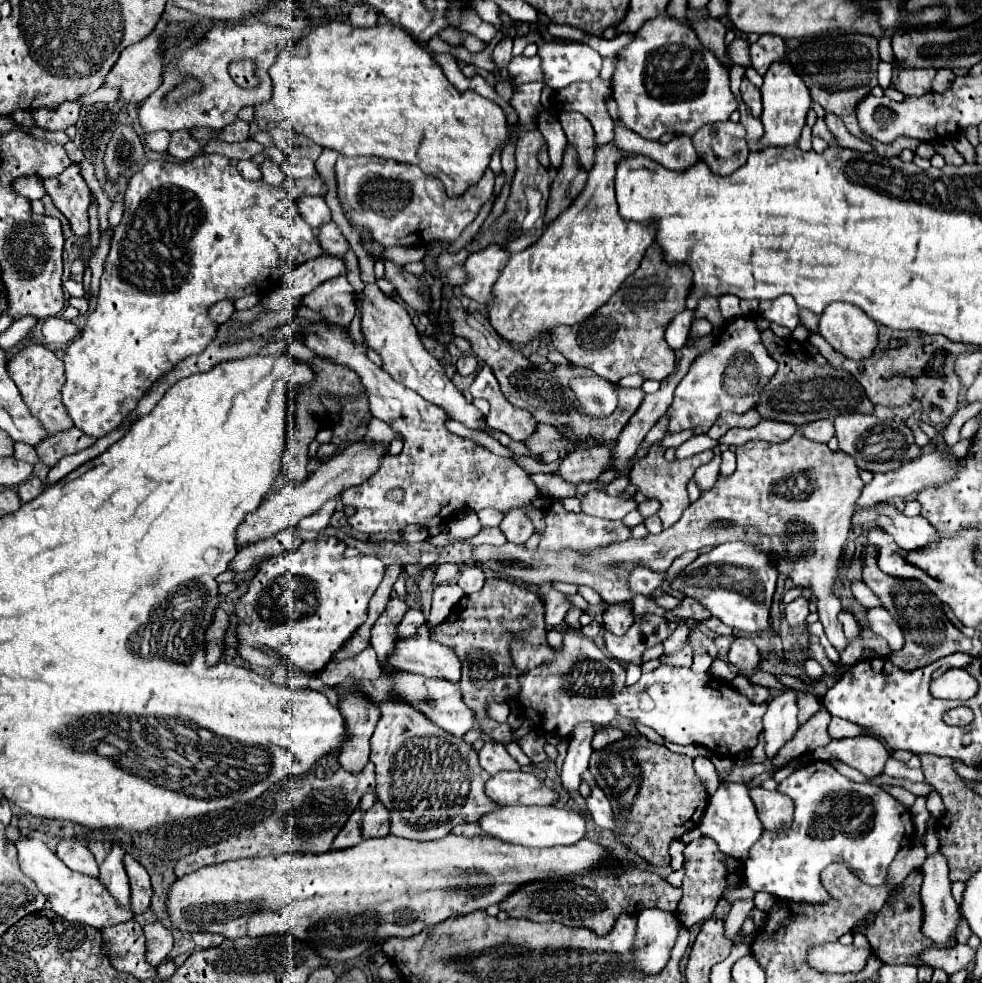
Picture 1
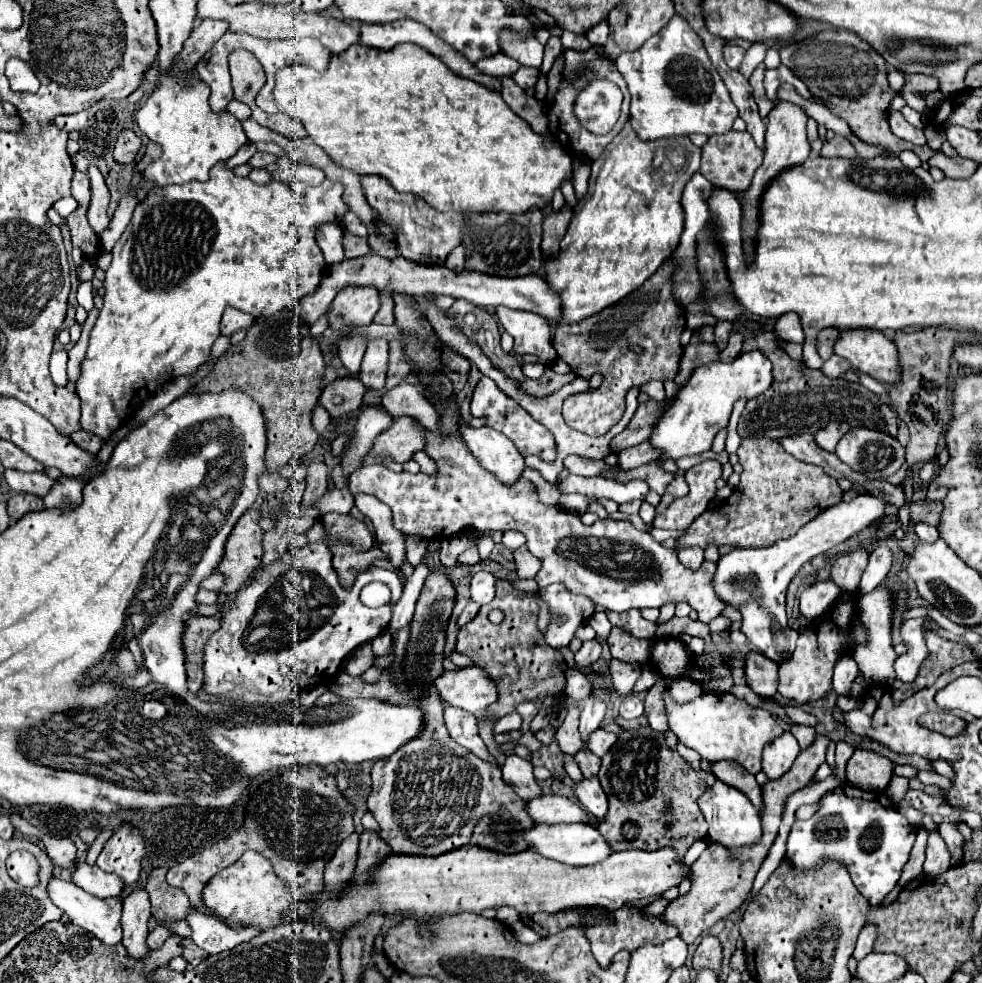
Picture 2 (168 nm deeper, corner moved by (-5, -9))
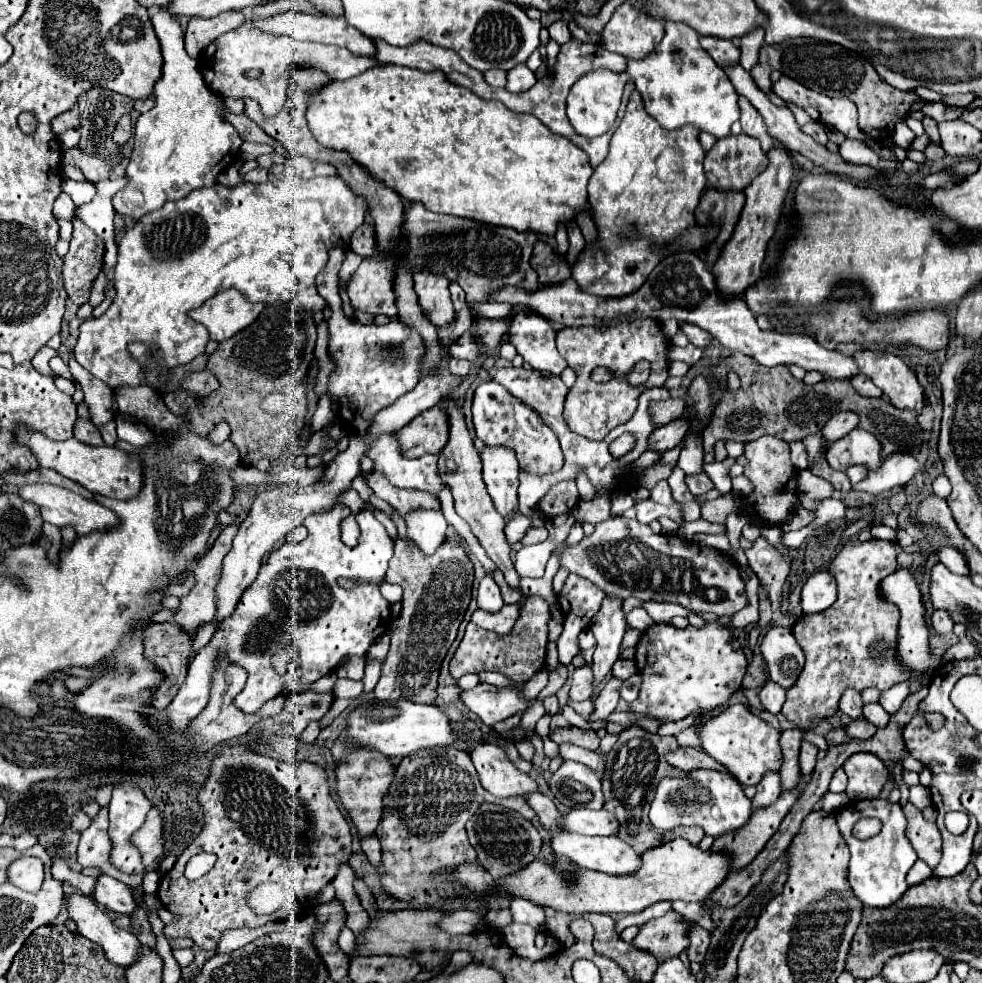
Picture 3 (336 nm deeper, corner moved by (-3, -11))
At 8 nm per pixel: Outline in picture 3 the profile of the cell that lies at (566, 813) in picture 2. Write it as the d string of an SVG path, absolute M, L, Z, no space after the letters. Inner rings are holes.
M572 809L568 815L562 817L562 825L568 831L582 835L600 835L600 837L618 835L618 819L606 809L600 811Z

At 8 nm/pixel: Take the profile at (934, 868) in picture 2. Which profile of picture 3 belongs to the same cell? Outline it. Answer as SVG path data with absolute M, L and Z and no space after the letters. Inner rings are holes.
M906 803L904 807L906 815L906 837L910 839L912 847L918 851L918 857L928 863L928 867L936 867L942 857L942 839L936 823L926 821L922 817L922 811L918 811L912 803Z

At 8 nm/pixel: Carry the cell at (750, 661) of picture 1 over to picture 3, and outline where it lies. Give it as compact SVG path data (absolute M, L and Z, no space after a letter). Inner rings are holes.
M768 679L760 691L760 701L762 701L762 707L766 711L770 711L772 715L778 715L782 711L784 701L786 701L786 691Z

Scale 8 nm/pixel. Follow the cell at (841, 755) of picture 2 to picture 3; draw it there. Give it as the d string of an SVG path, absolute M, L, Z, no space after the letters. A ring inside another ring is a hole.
M838 769L838 773L834 773L832 783L830 783L830 791L834 791L834 793L844 793L846 791L846 773L844 773L844 769Z

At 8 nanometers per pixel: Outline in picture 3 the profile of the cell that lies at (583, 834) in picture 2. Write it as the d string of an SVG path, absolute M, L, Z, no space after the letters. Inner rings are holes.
M560 833L552 839L552 853L564 855L584 869L594 869L608 875L632 875L640 869L640 855L618 837L586 837L580 833Z

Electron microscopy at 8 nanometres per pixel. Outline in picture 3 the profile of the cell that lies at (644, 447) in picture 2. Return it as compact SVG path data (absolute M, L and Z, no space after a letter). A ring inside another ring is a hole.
M682 417L682 419L674 419L662 427L658 427L652 435L650 435L650 449L656 451L668 451L672 447L676 447L684 435L688 433L690 423Z

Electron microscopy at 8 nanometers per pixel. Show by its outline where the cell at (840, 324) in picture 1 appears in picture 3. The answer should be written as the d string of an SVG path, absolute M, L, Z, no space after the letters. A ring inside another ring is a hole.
M880 351L854 353L860 373L870 375L888 401L898 409L922 411L926 405L924 387L916 379L916 371L910 369L900 357Z

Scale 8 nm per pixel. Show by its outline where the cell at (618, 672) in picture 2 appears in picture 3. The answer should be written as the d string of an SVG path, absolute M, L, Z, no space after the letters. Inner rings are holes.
M612 677L604 687L602 687L602 691L596 695L596 699L594 699L594 711L592 711L592 715L590 715L590 723L592 721L606 721L608 719L608 715L616 709L616 705L618 705L618 689L620 689L620 685L622 685L622 681L620 679L616 679L616 677Z

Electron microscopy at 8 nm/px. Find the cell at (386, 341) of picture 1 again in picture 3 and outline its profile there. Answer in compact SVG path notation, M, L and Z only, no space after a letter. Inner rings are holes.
M490 449L482 453L484 483L496 511L508 519L518 509L518 461L510 449Z

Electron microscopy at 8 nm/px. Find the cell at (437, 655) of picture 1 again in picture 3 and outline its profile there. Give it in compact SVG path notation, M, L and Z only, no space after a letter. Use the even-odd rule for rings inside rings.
M480 683L470 691L460 693L464 705L476 713L484 725L492 727L498 721L514 717L520 711L526 711L528 701L522 697L518 687L504 687L498 689L488 683Z

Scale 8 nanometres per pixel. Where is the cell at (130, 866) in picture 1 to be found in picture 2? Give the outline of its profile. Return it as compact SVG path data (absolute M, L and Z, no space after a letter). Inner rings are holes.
M136 889L128 897L124 897L124 913L122 913L122 929L124 937L122 943L128 949L128 953L136 959L144 957L146 947L146 935L148 935L148 921L152 919L150 913L150 897L146 889Z

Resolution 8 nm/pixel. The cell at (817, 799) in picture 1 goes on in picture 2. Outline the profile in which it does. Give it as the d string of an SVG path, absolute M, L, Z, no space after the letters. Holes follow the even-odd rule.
M842 787L826 791L818 805L818 811L808 821L794 821L784 859L796 871L818 871L826 861L844 865L858 891L876 907L900 879L916 839L914 825L898 809L854 797Z

